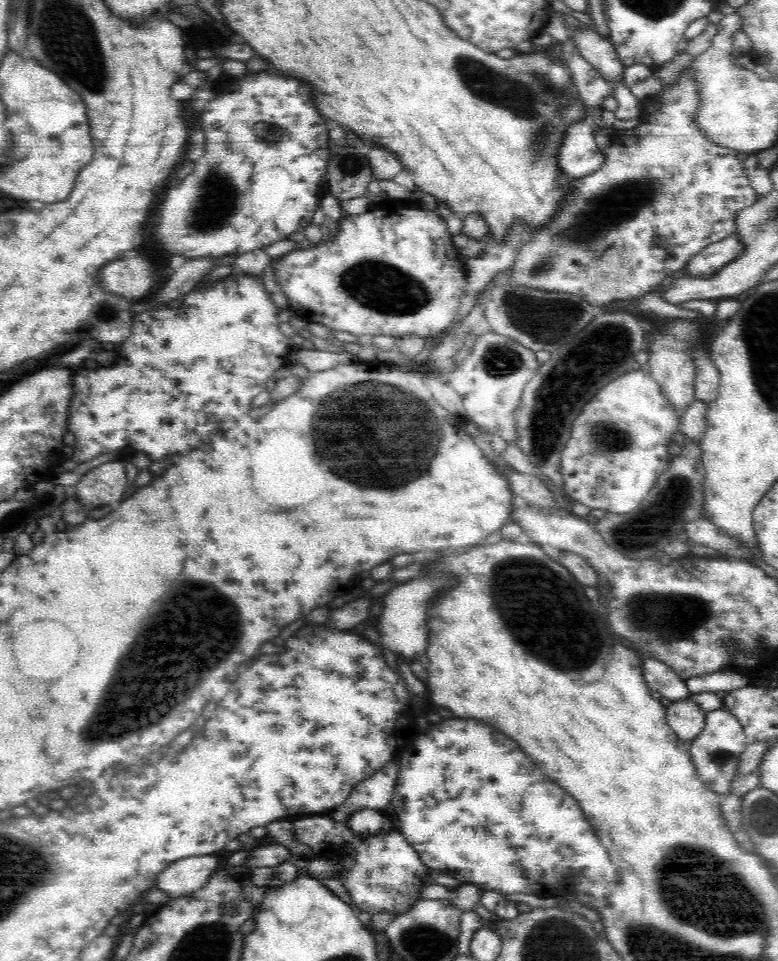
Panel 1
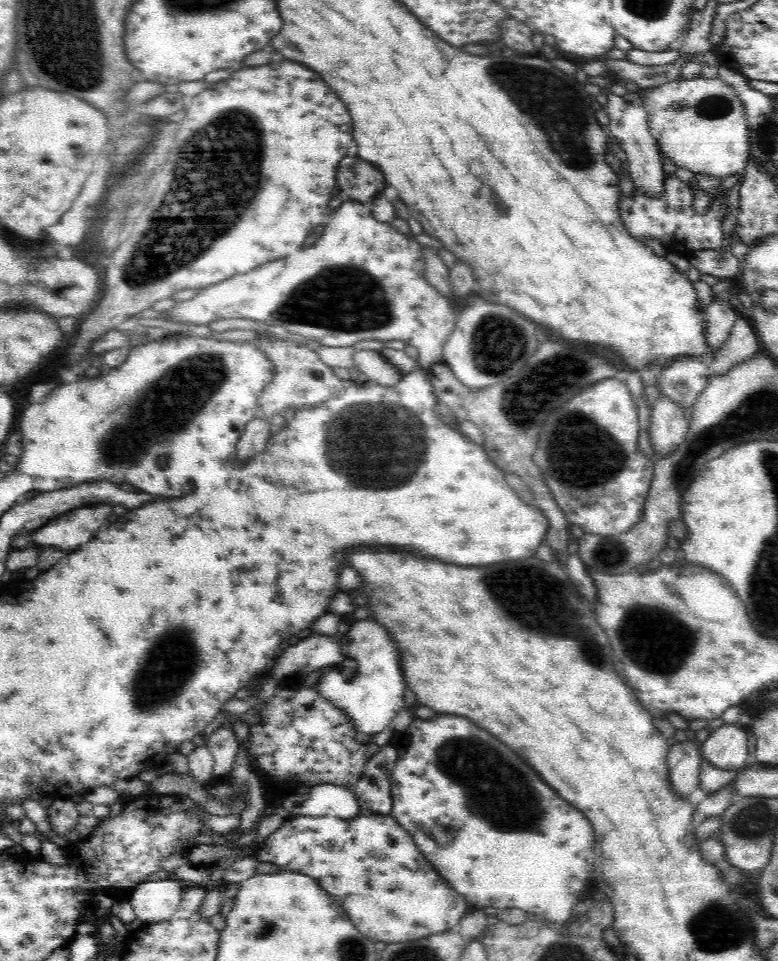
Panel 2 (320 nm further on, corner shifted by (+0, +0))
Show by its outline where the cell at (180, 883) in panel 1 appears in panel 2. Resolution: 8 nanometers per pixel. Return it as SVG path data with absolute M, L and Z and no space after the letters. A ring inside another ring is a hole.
M174 878L144 881L134 889L128 901L138 920L146 923L162 922L176 912L187 887L189 884Z

